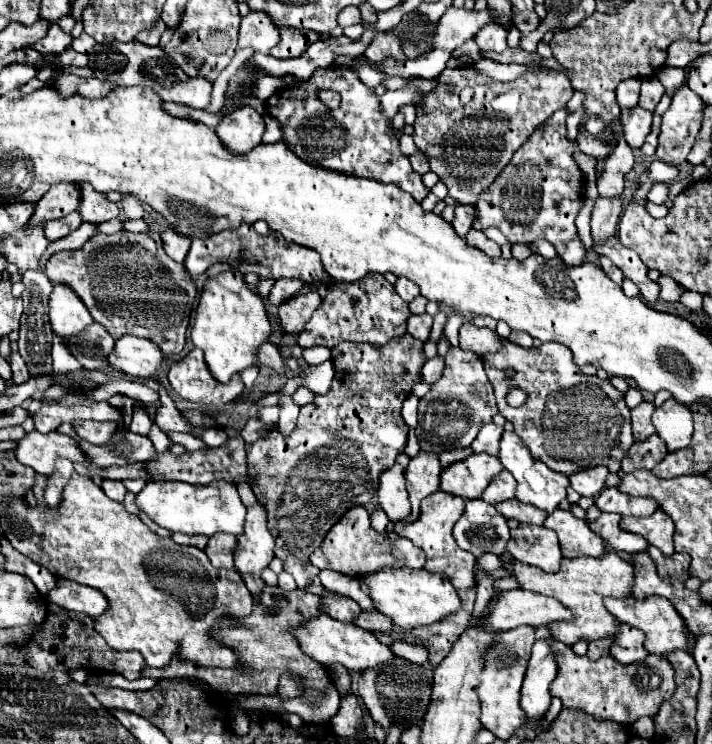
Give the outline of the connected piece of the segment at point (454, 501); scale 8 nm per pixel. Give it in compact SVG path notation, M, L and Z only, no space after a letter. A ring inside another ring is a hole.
M434 492L432 496L424 498L420 502L420 516L416 522L398 522L394 524L394 532L398 536L406 536L408 540L412 540L418 548L424 550L426 554L426 570L428 572L440 572L444 574L452 586L456 590L464 590L464 588L474 588L474 572L472 572L472 566L476 562L476 558L468 552L464 552L454 536L452 536L452 528L456 524L456 520L462 516L464 512L464 500L460 500L458 496L450 496L446 492Z

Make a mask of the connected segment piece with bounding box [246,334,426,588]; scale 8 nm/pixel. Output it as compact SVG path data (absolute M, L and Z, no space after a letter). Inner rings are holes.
M404 334L404 340L396 340L396 344L386 344L384 348L372 348L370 344L352 344L352 342L342 342L338 344L336 348L332 348L332 366L334 366L334 380L332 380L332 386L328 390L328 394L320 396L316 394L314 402L306 404L306 406L300 406L300 416L298 416L298 424L296 428L292 430L292 434L284 436L278 428L270 428L268 434L252 444L246 444L246 454L248 454L248 464L252 468L252 472L256 472L256 488L260 488L260 492L264 492L264 506L266 506L266 512L268 512L268 530L272 532L274 536L274 556L278 556L284 564L284 570L290 572L298 584L298 588L308 588L308 582L310 582L310 576L308 576L308 570L310 570L310 554L320 548L324 536L328 534L328 530L336 524L336 520L340 520L340 516L352 508L352 506L364 506L368 504L374 494L376 494L376 484L378 484L378 478L380 478L380 472L384 472L386 468L394 466L396 462L396 456L400 454L400 450L406 448L406 436L408 436L408 426L404 424L402 416L400 416L400 408L402 408L402 402L408 398L408 394L412 392L412 386L416 382L420 382L420 368L422 364L426 362L424 358L424 350L422 350L424 342Z

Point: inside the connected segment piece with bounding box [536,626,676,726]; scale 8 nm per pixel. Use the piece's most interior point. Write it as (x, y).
(605, 689)

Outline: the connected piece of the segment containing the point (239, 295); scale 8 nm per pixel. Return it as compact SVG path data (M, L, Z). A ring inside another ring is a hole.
M226 270L206 280L192 326L192 342L202 348L206 364L216 380L228 382L234 374L256 364L256 352L264 340L270 338L270 322L264 300L248 288L238 270Z

